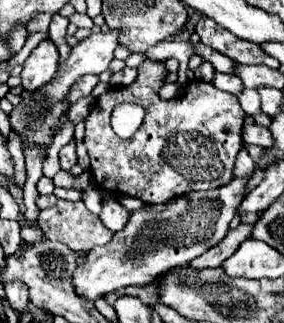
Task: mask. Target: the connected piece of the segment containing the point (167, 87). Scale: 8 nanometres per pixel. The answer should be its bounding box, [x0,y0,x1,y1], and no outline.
[159,82,182,100]

